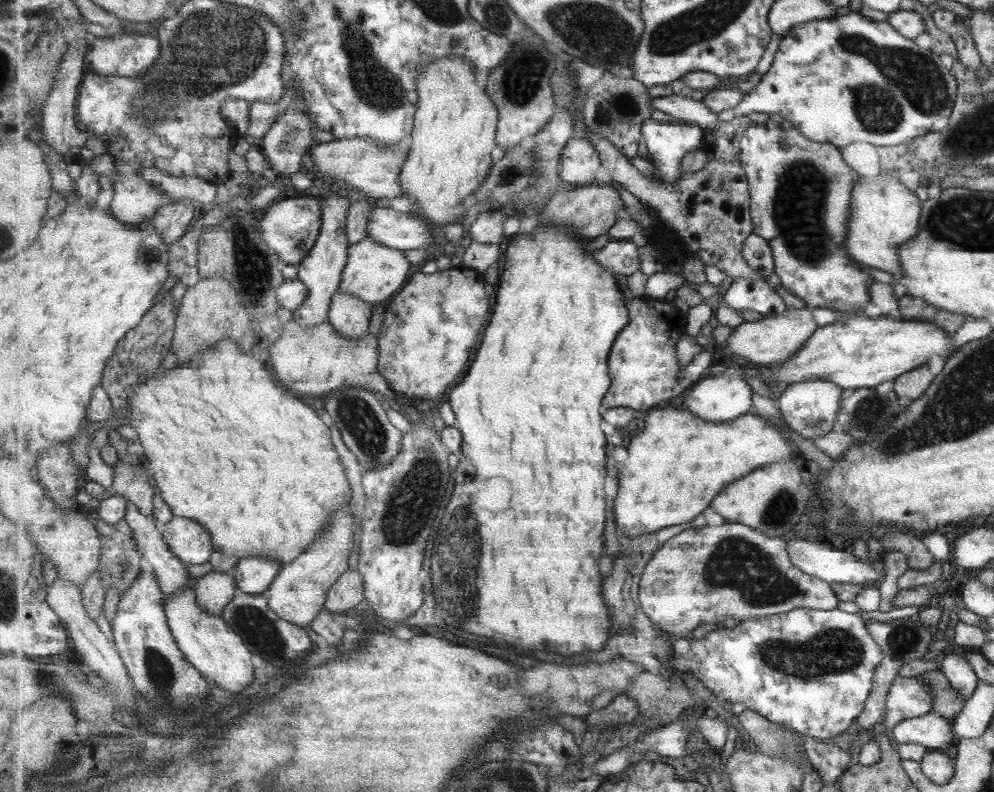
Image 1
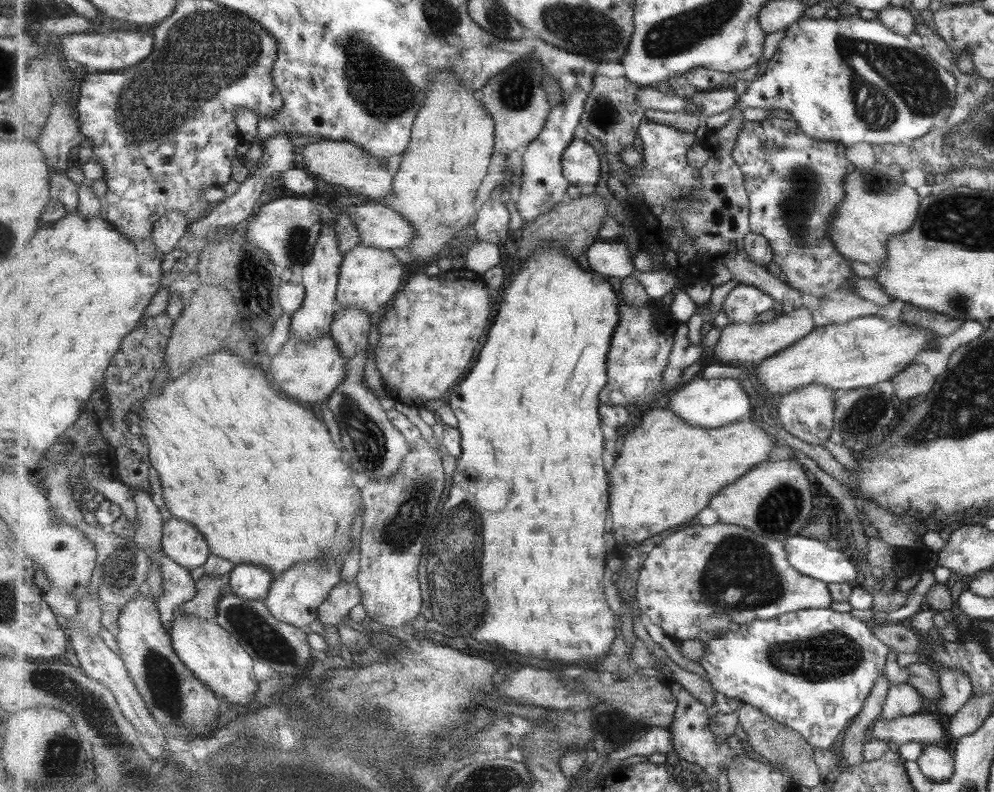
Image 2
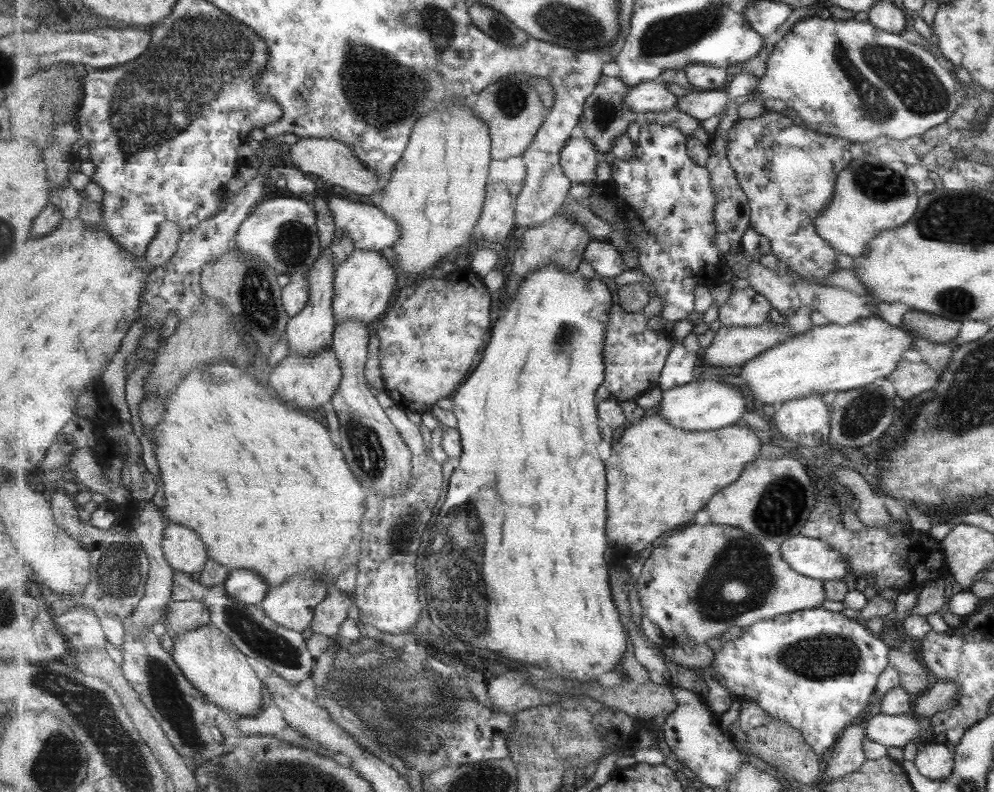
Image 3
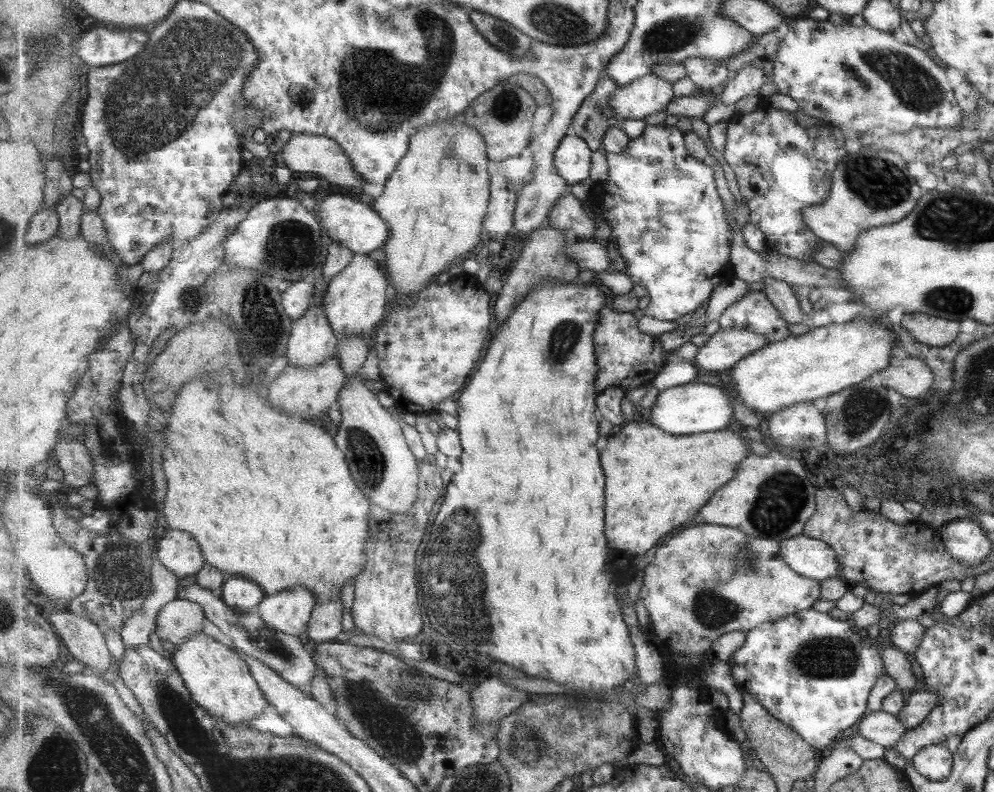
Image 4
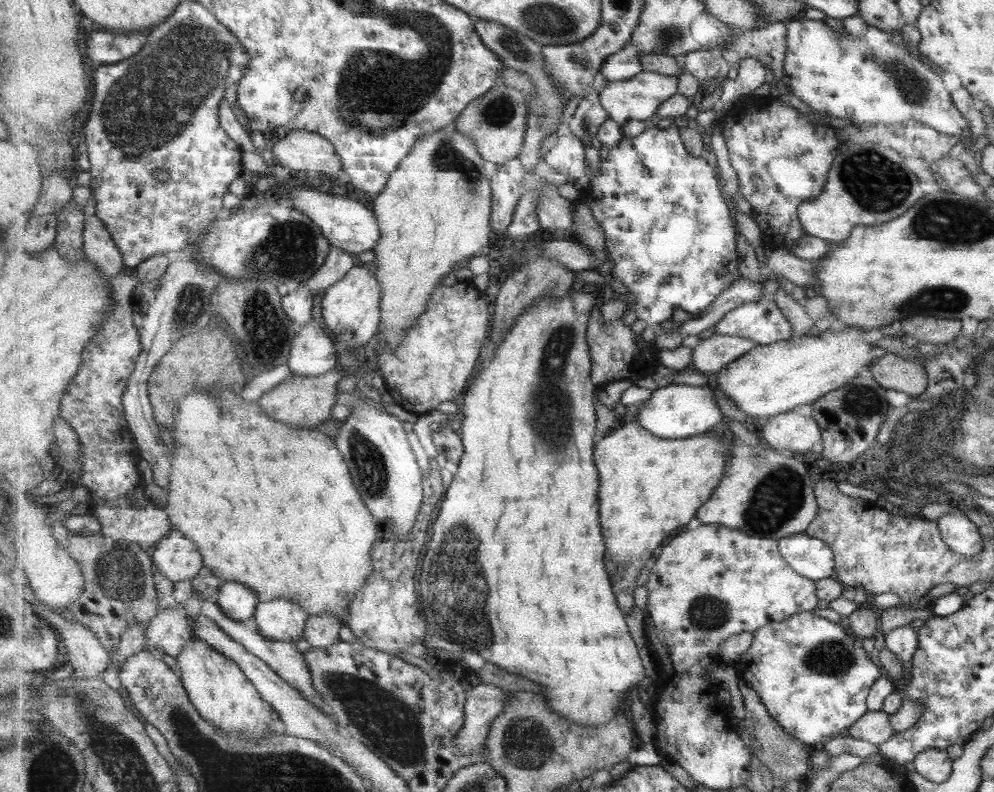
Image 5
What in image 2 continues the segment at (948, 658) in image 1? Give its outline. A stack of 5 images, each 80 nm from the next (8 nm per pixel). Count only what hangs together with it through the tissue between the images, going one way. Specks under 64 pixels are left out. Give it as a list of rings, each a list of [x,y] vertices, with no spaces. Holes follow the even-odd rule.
[[[939,669],[937,671],[939,681],[938,699],[934,702],[927,702],[927,707],[924,712],[935,714],[941,718],[947,718],[954,715],[963,704],[970,698],[969,679],[959,671],[959,669]]]

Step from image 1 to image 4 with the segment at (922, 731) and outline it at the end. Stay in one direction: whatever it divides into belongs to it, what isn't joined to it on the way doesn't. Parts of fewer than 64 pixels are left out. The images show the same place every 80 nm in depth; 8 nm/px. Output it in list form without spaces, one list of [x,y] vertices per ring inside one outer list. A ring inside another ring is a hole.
[[[878,710],[867,711],[852,731],[885,749],[897,742],[898,738],[907,730],[898,721],[896,715]]]

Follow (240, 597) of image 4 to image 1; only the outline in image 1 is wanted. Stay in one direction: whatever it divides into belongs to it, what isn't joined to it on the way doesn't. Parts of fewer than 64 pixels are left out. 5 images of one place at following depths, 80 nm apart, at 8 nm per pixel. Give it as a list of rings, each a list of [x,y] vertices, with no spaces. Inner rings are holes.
[[[248,556],[240,559],[233,573],[238,590],[247,594],[267,594],[282,568],[274,558]]]

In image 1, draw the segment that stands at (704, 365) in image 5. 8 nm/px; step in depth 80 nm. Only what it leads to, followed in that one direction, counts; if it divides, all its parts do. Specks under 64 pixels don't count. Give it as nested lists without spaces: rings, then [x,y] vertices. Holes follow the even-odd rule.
[[[810,308],[788,309],[774,317],[764,317],[761,321],[754,322],[745,321],[736,326],[727,339],[726,349],[727,352],[737,354],[748,362],[777,365],[788,358],[793,358],[819,327]]]

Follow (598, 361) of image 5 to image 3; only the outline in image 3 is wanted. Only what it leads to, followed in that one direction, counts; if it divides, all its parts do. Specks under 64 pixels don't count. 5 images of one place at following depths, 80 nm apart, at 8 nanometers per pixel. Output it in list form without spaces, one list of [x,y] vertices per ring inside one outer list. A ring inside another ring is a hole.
[[[613,305],[610,310],[610,324],[606,330],[606,339],[604,340],[603,358],[606,363],[606,377],[601,388],[598,390],[598,401],[615,398],[619,402],[635,400],[641,394],[658,386],[659,379],[662,376],[664,366],[666,365],[673,343],[669,336],[673,338],[673,332],[667,333],[664,330],[651,330],[647,327],[647,316],[643,316],[642,311],[622,310],[621,305]]]

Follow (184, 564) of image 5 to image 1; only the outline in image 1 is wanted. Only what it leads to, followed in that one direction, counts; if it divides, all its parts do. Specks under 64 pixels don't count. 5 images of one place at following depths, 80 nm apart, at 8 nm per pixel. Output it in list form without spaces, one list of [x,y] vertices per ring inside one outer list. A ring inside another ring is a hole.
[[[181,516],[162,527],[171,552],[185,564],[207,564],[215,552],[211,532],[203,524]]]

